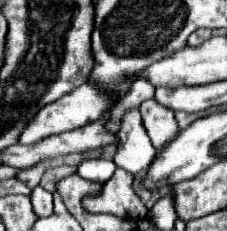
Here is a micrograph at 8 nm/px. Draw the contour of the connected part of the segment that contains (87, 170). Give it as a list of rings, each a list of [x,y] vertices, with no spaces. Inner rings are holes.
[[[84,160],[80,166],[78,166],[78,174],[86,180],[92,180],[92,182],[100,182],[104,184],[116,170],[116,164],[110,162],[110,160]]]

